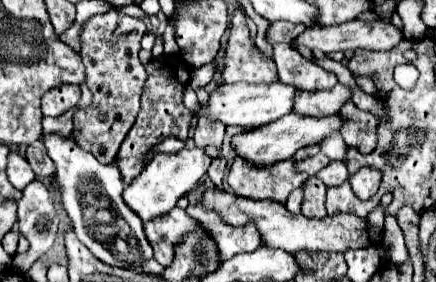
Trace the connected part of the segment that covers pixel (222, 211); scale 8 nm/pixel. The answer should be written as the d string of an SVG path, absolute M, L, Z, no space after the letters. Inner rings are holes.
M206 188L206 192L202 192L202 204L206 210L214 210L222 216L222 220L226 220L226 224L232 226L242 226L246 222L254 222L260 236L262 236L262 244L268 248L280 248L284 252L296 254L300 250L314 250L314 252L344 252L348 248L360 248L366 244L372 244L374 240L368 236L368 226L366 220L358 218L358 216L326 216L322 220L318 218L306 218L302 214L292 214L286 210L284 204L278 204L274 200L250 200L244 196L236 196L224 190L216 190L216 188Z

